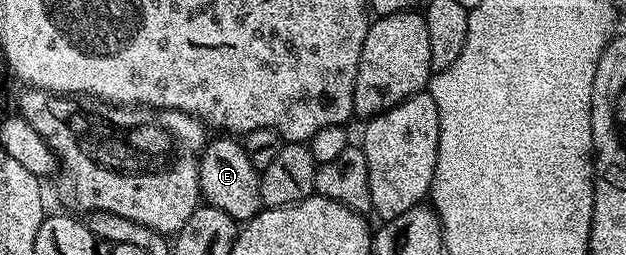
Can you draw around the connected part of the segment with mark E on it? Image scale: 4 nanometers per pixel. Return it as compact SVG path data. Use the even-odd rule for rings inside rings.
M218 135L202 150L202 157L198 160L200 167L200 187L205 204L223 209L235 222L251 221L263 208L260 187L258 186L259 170L248 159L241 140L230 135Z

